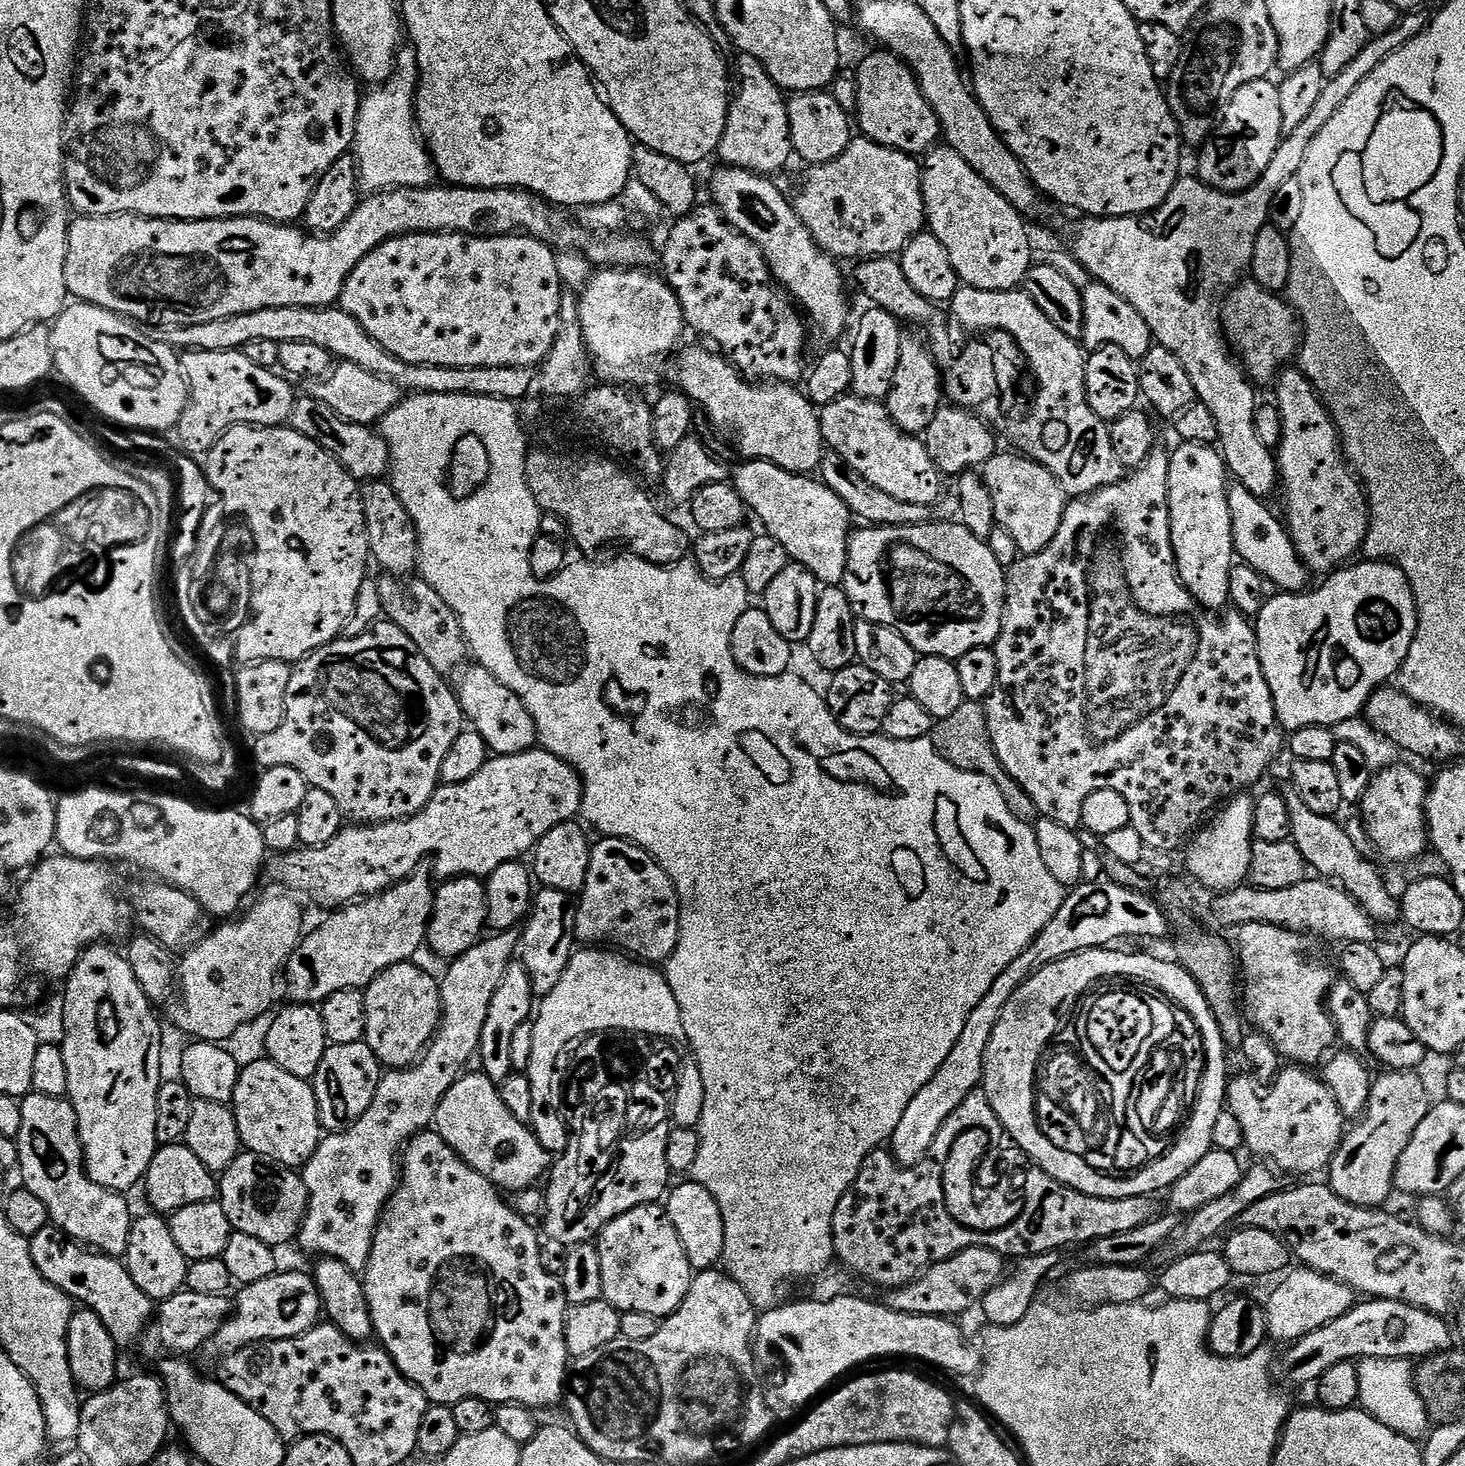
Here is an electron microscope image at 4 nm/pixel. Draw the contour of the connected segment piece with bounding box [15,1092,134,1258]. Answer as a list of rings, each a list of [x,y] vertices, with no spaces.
[[[32,1092],[20,1100],[22,1110],[22,1130],[16,1135],[16,1149],[20,1155],[18,1173],[23,1187],[30,1190],[46,1205],[49,1221],[55,1227],[63,1230],[73,1240],[93,1249],[99,1250],[105,1256],[123,1257],[128,1251],[128,1239],[134,1219],[134,1212],[128,1209],[128,1204],[119,1192],[111,1192],[98,1182],[94,1182],[84,1171],[84,1151],[80,1145],[76,1111],[72,1101],[67,1098],[50,1098],[46,1094]]]

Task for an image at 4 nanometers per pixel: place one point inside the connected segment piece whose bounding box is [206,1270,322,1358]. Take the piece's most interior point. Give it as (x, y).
(287, 1304)

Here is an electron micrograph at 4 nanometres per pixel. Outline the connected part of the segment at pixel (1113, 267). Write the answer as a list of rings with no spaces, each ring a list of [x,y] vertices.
[[[1408,10],[1401,15],[1398,26],[1394,30],[1386,30],[1386,34],[1372,36],[1366,46],[1362,46],[1357,56],[1348,63],[1338,74],[1334,74],[1324,81],[1322,95],[1316,99],[1310,114],[1292,132],[1287,133],[1281,139],[1274,158],[1270,158],[1270,166],[1254,182],[1254,186],[1247,188],[1245,192],[1223,192],[1217,188],[1211,188],[1199,178],[1187,180],[1181,178],[1170,190],[1166,202],[1158,206],[1154,212],[1146,212],[1143,216],[1110,216],[1107,218],[1084,218],[1081,219],[1080,229],[1076,237],[1070,243],[1070,251],[1073,256],[1086,266],[1086,270],[1092,275],[1097,284],[1110,286],[1114,294],[1122,294],[1142,318],[1146,318],[1146,326],[1150,326],[1153,341],[1159,347],[1170,350],[1178,362],[1190,374],[1190,382],[1196,391],[1196,400],[1210,410],[1210,414],[1216,423],[1216,438],[1219,451],[1224,457],[1224,466],[1228,470],[1229,477],[1235,483],[1246,486],[1250,494],[1261,498],[1268,498],[1273,491],[1277,491],[1280,483],[1280,467],[1276,465],[1273,449],[1262,446],[1262,438],[1258,438],[1258,430],[1254,430],[1254,414],[1258,407],[1256,400],[1257,389],[1244,365],[1234,355],[1230,347],[1228,337],[1222,331],[1220,309],[1222,297],[1245,275],[1246,269],[1251,265],[1254,254],[1254,241],[1258,239],[1258,230],[1262,230],[1268,222],[1270,214],[1270,201],[1289,178],[1300,175],[1302,162],[1306,162],[1306,150],[1310,150],[1310,142],[1318,138],[1318,133],[1334,114],[1354,94],[1354,90],[1386,58],[1391,52],[1398,51],[1406,46],[1408,40],[1413,40],[1421,32],[1430,19],[1429,13],[1424,10]]]

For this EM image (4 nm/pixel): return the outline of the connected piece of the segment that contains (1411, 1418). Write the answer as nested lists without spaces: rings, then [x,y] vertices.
[[[1361,1359],[1358,1364],[1358,1378],[1363,1411],[1377,1417],[1382,1422],[1382,1426],[1390,1426],[1390,1430],[1415,1441],[1419,1441],[1429,1431],[1430,1419],[1427,1408],[1416,1389],[1414,1364],[1411,1359]]]

